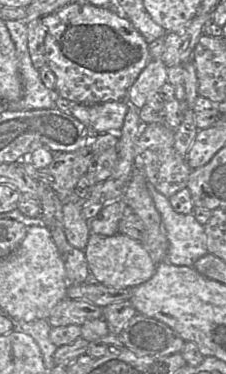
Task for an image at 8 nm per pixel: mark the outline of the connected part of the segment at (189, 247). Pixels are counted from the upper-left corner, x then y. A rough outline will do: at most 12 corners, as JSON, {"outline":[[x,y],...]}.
{"outline":[[148,181],[166,230],[165,262],[193,266],[209,253],[204,226],[192,213],[177,213]]}

